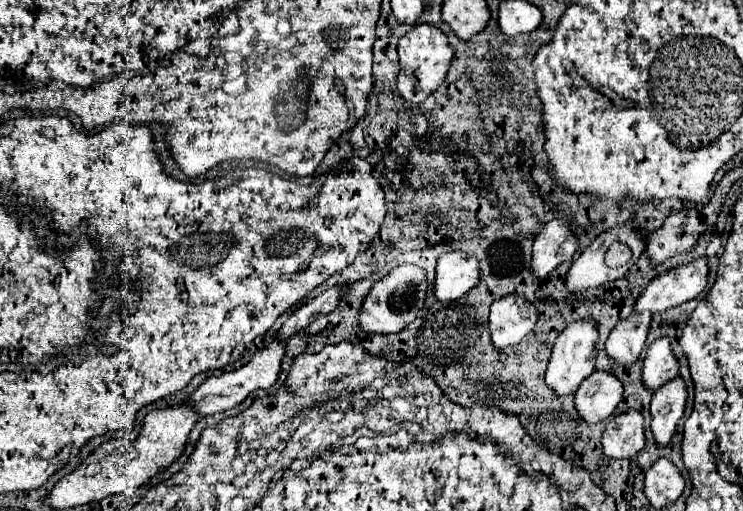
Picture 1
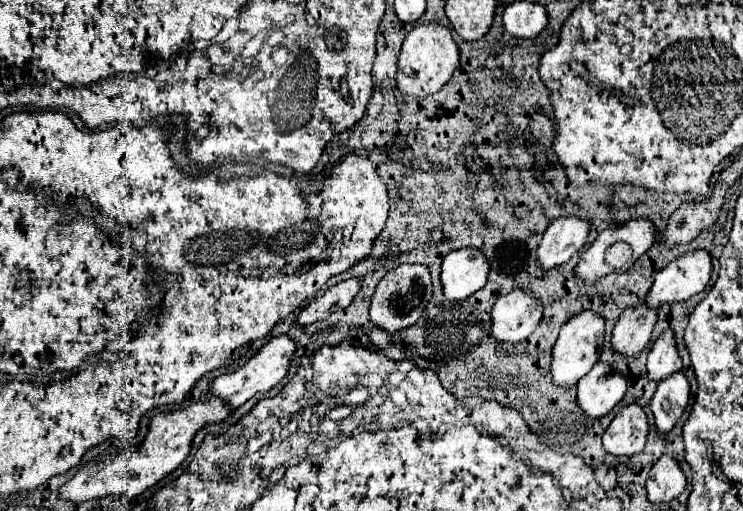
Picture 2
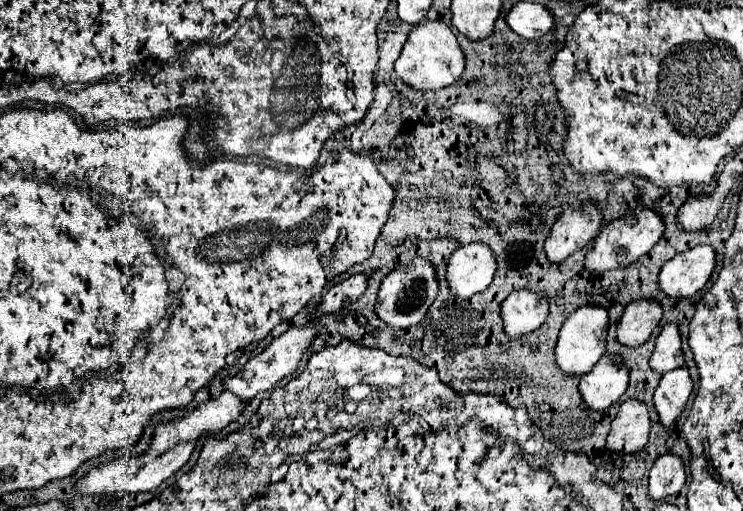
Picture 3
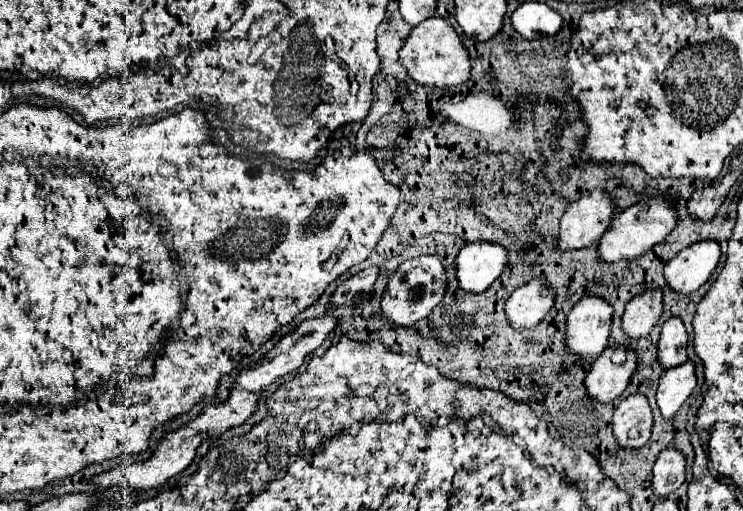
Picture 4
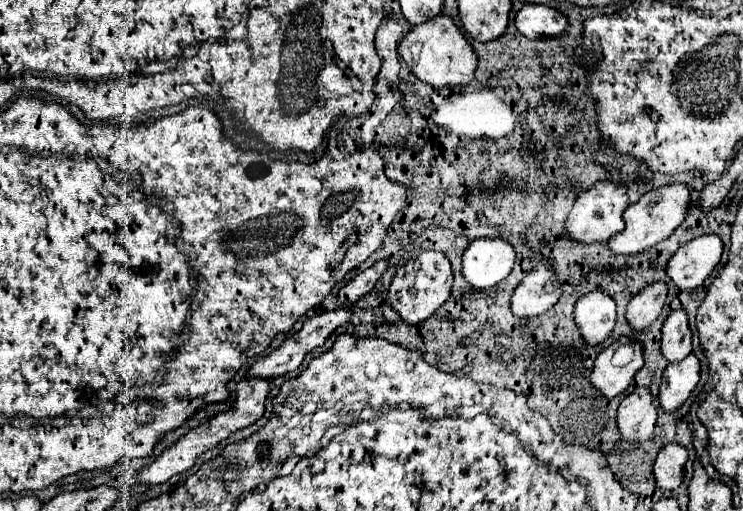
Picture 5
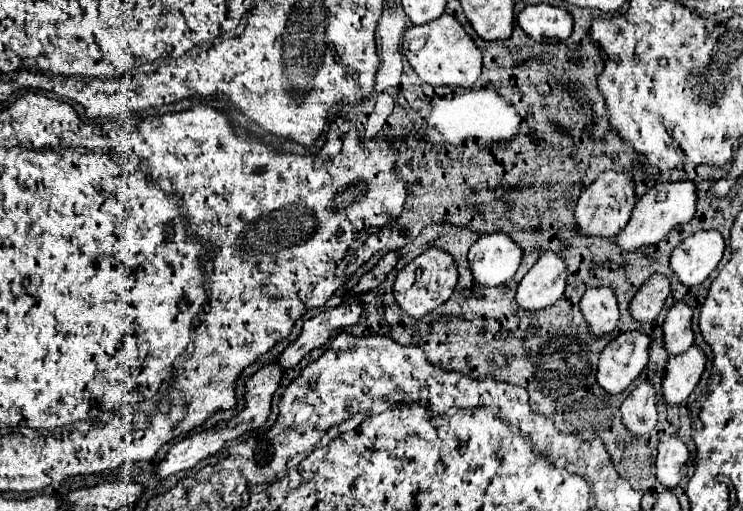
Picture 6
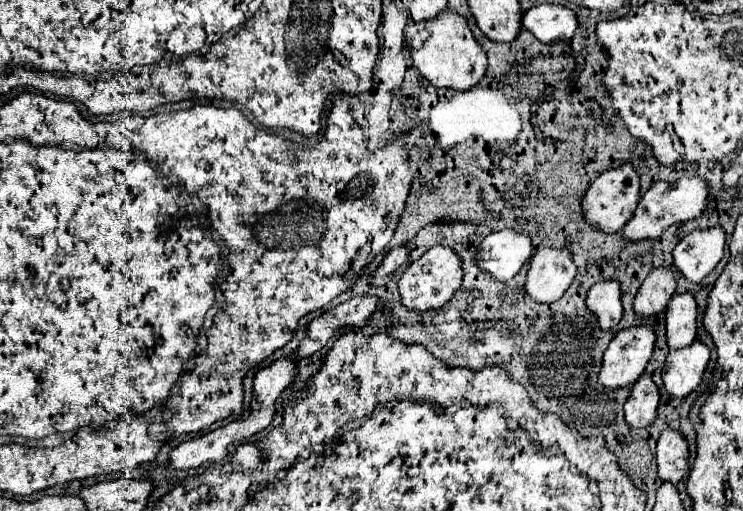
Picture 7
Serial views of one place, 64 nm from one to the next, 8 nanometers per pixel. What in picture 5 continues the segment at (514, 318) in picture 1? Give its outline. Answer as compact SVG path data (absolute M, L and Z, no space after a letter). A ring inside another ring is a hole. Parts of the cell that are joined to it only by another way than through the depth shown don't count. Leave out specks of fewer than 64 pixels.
M540 262L540 266L536 266L532 270L532 274L526 274L524 280L516 286L514 294L512 294L512 302L510 302L510 310L514 312L516 318L520 320L532 320L544 312L548 312L560 298L560 282L554 280L554 274L552 274L552 266L550 262Z

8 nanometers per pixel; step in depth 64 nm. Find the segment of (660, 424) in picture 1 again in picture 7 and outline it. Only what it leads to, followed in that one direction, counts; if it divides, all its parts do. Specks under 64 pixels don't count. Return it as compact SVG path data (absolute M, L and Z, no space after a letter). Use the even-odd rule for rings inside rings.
M694 342L684 350L672 350L664 362L664 388L674 400L686 398L702 380L710 352L702 342Z

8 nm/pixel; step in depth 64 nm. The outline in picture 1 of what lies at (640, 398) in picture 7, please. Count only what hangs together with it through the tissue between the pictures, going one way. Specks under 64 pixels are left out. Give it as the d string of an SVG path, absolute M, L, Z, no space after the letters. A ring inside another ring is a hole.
M638 410L614 416L602 436L602 452L608 458L632 458L644 448L644 418Z

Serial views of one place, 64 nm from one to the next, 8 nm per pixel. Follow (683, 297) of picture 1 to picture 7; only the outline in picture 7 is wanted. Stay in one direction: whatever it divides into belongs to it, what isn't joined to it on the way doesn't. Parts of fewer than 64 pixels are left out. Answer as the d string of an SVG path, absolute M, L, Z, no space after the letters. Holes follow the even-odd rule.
M708 228L696 230L688 234L680 244L674 248L674 266L680 274L690 282L700 282L706 278L716 264L724 256L724 230L722 228Z

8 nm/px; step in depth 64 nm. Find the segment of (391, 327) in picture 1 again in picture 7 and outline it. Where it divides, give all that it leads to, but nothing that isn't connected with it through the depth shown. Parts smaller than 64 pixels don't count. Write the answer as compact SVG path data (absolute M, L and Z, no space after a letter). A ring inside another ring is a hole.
M432 246L402 274L402 278L398 280L398 292L402 304L408 310L426 312L444 306L456 294L460 284L462 284L462 268L460 258L456 258L456 252L448 250L448 246Z

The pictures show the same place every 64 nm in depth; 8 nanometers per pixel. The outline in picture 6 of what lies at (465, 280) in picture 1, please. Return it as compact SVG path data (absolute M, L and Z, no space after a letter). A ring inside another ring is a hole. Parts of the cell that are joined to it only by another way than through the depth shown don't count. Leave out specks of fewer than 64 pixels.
M482 234L468 252L468 266L476 284L498 286L516 274L520 258L520 246L506 234Z

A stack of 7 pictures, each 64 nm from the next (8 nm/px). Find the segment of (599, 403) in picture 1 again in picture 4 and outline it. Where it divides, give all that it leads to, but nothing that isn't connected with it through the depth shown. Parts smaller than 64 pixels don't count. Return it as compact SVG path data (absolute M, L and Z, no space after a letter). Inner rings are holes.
M608 346L604 354L596 358L584 380L588 396L600 404L616 400L628 388L634 368L636 368L636 354L632 350L626 350L622 346L620 348ZM616 352L626 352L626 360L616 364L614 362Z

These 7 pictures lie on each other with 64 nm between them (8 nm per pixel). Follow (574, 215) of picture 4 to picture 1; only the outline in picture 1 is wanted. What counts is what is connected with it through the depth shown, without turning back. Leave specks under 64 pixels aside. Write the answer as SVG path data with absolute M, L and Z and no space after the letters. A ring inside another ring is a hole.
M560 220L544 224L540 234L534 236L530 268L538 280L544 280L554 268L572 260L576 252L576 236Z

